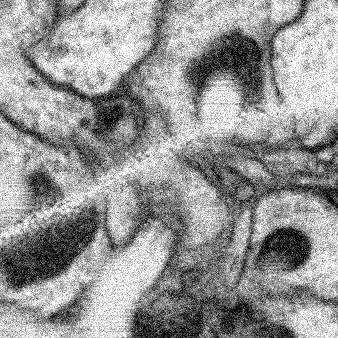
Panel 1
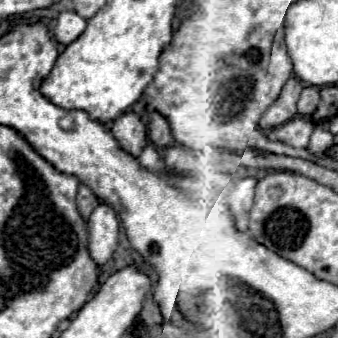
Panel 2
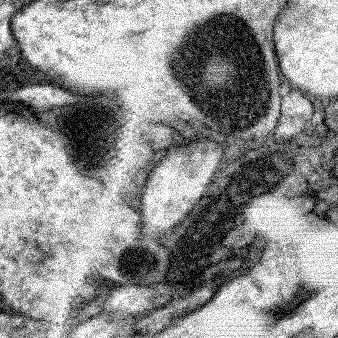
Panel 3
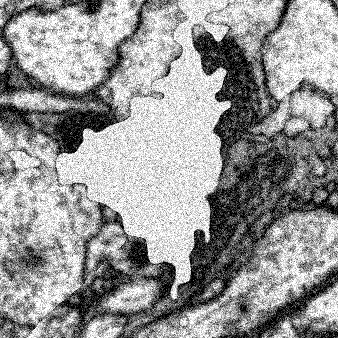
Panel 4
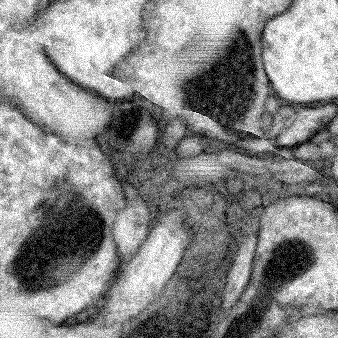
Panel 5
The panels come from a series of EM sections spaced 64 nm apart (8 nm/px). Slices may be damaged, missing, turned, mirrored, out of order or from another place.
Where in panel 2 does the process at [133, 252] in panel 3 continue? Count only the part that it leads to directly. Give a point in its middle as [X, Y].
[104, 228]

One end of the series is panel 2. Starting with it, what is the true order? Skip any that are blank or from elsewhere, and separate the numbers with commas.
2, 1, 5, 4, 3

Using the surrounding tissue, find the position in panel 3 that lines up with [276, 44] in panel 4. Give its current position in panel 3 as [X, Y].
[289, 26]

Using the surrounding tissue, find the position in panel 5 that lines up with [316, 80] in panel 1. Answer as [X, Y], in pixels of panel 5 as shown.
[308, 70]

